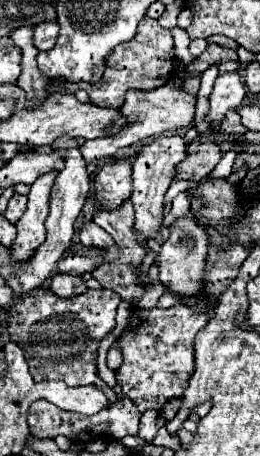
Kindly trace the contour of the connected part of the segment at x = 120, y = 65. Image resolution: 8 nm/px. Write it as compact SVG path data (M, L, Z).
M145 16L139 22L135 38L129 42L123 42L121 46L117 46L117 50L113 50L113 54L109 54L109 58L105 58L105 74L103 74L101 82L97 82L97 86L89 86L85 82L69 84L69 82L61 82L61 80L51 80L47 92L49 94L53 90L77 92L79 88L83 88L89 92L89 98L95 106L121 108L125 102L127 90L153 90L157 86L165 86L165 70L173 70L173 66L175 66L173 62L175 62L175 54L173 54L171 32L167 28L159 26L157 20Z

